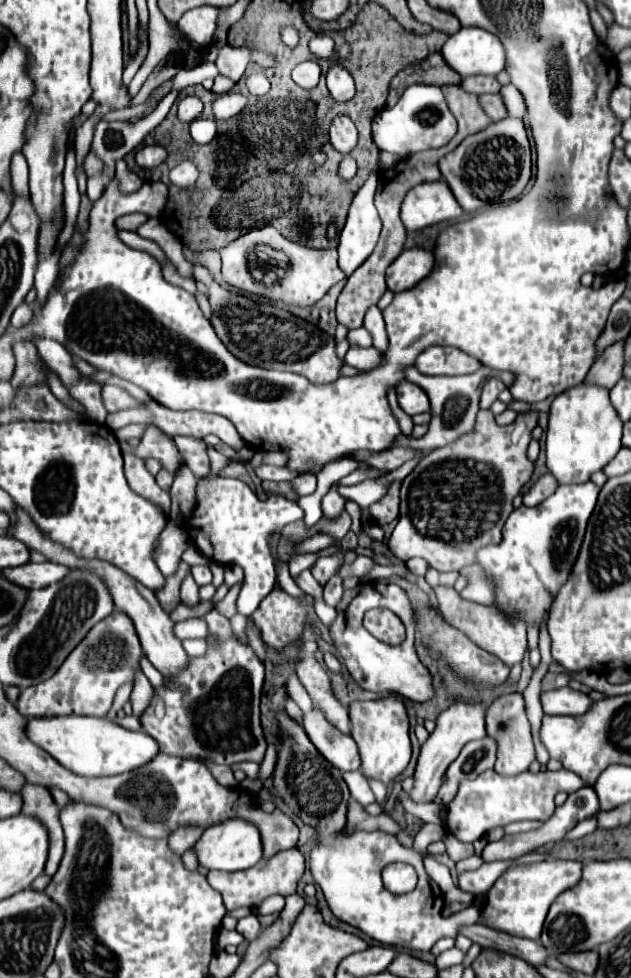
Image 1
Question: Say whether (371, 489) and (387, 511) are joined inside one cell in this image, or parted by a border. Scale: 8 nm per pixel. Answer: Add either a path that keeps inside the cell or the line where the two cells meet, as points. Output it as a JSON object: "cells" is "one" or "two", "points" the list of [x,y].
{"cells":"two","points":[[372,522],[370,506],[373,506],[374,504],[376,504],[376,502],[379,502],[388,493],[390,486],[394,482],[401,482]]}

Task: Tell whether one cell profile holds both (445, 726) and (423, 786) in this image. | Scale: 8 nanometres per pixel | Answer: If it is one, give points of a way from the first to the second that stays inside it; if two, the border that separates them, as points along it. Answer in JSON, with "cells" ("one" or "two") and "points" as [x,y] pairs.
{"cells":"one","points":[[429,764]]}

